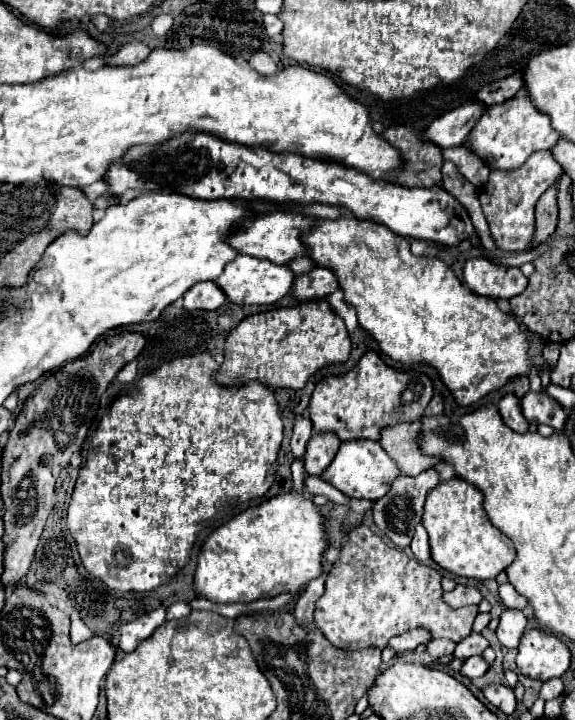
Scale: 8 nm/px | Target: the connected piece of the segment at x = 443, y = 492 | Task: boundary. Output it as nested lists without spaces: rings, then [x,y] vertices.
[[[450,479],[428,493],[422,523],[430,535],[430,557],[436,565],[458,577],[472,577],[478,581],[494,579],[516,557],[512,541],[502,535],[490,521],[482,507],[484,495],[478,487],[464,479]]]

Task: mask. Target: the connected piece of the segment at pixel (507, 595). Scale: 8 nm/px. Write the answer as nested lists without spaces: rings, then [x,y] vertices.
[[[510,583],[500,585],[498,593],[500,593],[502,603],[504,603],[508,609],[514,609],[514,607],[516,607],[516,609],[526,609],[526,605],[528,605],[528,601],[526,601],[522,595],[518,595],[518,593],[512,589]]]

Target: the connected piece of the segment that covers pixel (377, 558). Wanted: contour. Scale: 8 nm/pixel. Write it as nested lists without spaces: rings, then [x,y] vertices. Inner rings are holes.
[[[366,525],[350,531],[338,561],[324,583],[324,595],[316,603],[314,625],[324,637],[342,649],[384,649],[390,637],[426,627],[432,637],[462,641],[470,635],[476,607],[452,609],[442,601],[440,571],[418,563],[402,549],[386,545]]]

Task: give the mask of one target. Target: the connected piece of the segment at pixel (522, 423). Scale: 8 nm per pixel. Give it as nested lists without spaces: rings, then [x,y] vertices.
[[[512,393],[506,395],[500,405],[498,405],[498,411],[502,415],[502,421],[516,433],[526,433],[528,431],[528,421],[524,419],[522,411],[520,411],[520,405],[518,405],[518,397],[514,397]]]

